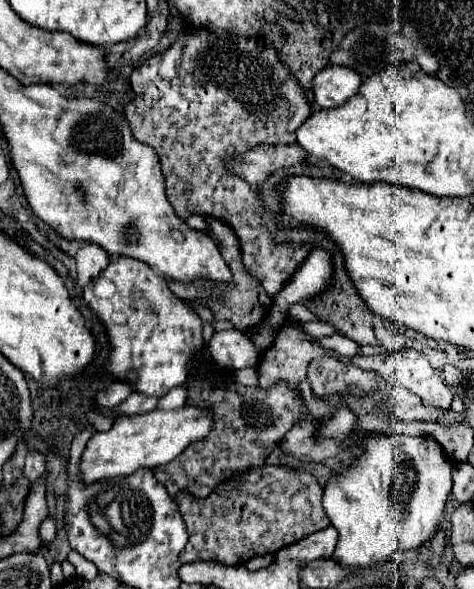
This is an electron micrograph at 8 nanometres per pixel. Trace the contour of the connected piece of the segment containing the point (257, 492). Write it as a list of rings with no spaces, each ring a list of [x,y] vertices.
[[[265,465],[247,471],[241,479],[233,483],[225,483],[217,487],[207,499],[191,499],[189,493],[179,493],[177,503],[181,509],[181,517],[187,525],[189,543],[181,551],[179,559],[181,563],[191,561],[217,561],[223,565],[243,565],[249,559],[265,553],[277,553],[279,549],[293,545],[295,539],[307,537],[319,529],[325,529],[329,525],[329,519],[321,505],[323,487],[315,481],[313,475],[299,469],[287,469],[277,465]]]

